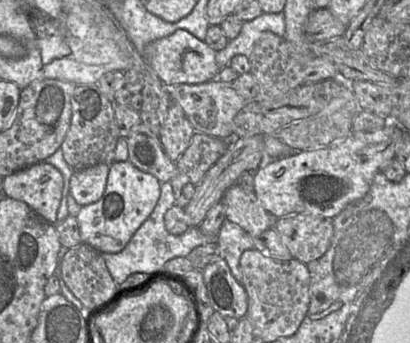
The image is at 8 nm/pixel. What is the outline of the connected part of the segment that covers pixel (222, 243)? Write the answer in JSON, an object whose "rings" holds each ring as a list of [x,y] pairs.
{"rings":[[[225,220],[216,236],[216,243],[220,256],[227,262],[233,277],[242,284],[240,257],[244,251],[254,248],[251,235],[239,225]]]}

